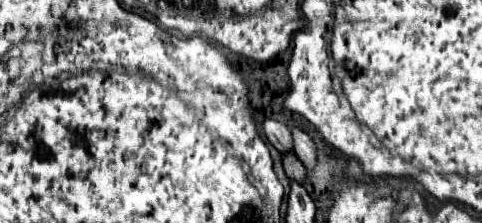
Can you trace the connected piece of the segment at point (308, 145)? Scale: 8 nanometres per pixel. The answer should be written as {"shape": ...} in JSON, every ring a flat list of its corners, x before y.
{"shape":[[291,127,291,131,293,131,293,141,295,141,295,155,305,165,307,171,313,171,317,163,317,145,313,143,309,135,305,135,297,127]]}

